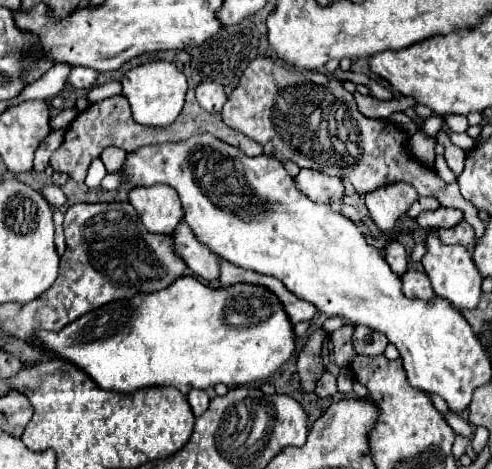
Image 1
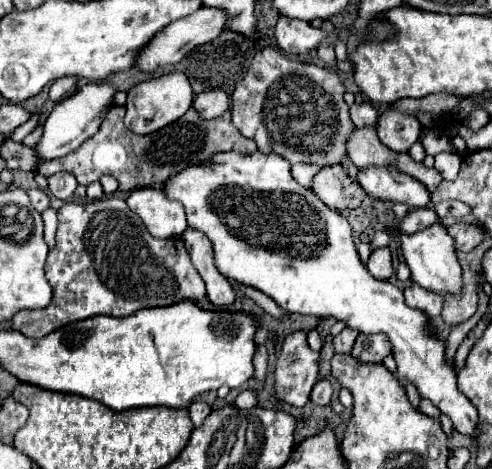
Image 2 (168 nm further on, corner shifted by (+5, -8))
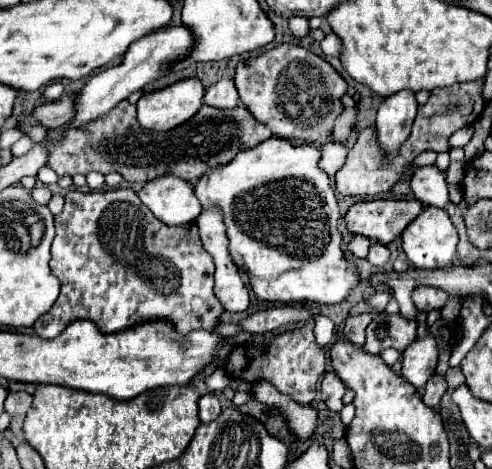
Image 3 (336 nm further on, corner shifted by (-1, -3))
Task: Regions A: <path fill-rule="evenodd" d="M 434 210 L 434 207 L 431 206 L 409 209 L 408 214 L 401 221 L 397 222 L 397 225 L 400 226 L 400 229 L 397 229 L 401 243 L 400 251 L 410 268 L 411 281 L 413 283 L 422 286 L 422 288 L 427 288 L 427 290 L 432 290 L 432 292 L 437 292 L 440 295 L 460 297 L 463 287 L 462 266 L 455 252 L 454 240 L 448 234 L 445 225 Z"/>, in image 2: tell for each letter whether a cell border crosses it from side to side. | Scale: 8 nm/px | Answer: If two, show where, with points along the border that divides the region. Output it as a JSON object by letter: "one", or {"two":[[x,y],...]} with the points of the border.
{"A":{"two":[[440,221],[438,220],[413,233],[398,232]]}}

